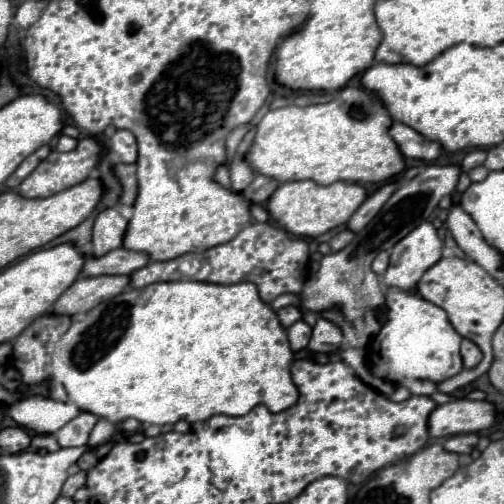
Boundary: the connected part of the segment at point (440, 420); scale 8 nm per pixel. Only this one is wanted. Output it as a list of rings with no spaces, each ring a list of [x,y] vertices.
[[[453,400],[437,406],[427,420],[429,436],[443,438],[463,432],[479,432],[487,430],[495,422],[495,408],[483,400]]]

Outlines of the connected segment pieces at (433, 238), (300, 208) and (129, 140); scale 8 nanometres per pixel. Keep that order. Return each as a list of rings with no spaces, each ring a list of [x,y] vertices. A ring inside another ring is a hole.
[[[431,222],[419,224],[411,230],[395,248],[391,250],[389,268],[383,274],[383,284],[387,288],[415,288],[417,280],[427,268],[431,268],[441,258],[441,240]]]
[[[299,180],[299,182],[285,182],[279,184],[279,188],[271,194],[267,200],[267,212],[269,216],[283,226],[285,232],[295,236],[307,236],[317,238],[339,224],[345,224],[353,212],[363,204],[365,200],[365,188],[359,184],[347,184],[347,182],[335,182],[329,186],[319,186],[311,180]]]
[[[117,130],[113,134],[111,150],[123,164],[133,164],[137,160],[137,142],[129,130]]]

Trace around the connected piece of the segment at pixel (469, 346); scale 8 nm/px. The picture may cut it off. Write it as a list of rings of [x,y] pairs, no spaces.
[[[463,340],[463,344],[461,344],[461,356],[463,356],[465,368],[475,368],[481,362],[481,358],[483,358],[481,350],[471,340]]]

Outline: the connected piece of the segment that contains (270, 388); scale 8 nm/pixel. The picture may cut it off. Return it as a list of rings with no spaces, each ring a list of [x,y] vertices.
[[[177,280],[139,290],[127,288],[87,314],[75,316],[53,352],[53,378],[65,386],[69,400],[83,412],[111,422],[135,418],[143,424],[165,426],[179,420],[203,422],[215,414],[245,416],[259,404],[265,404],[273,414],[295,406],[299,390],[291,378],[293,360],[295,352],[289,346],[287,330],[279,324],[275,310],[259,298],[255,284],[223,286]]]

